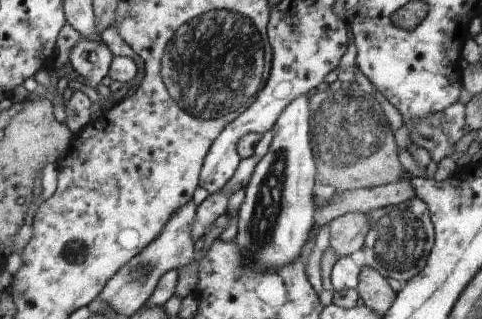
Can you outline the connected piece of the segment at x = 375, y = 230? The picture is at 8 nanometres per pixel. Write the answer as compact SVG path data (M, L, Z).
M419 198L398 205L389 205L369 212L370 231L363 252L365 265L372 266L387 279L394 278L406 284L417 276L427 264L435 246L436 228L429 205Z

